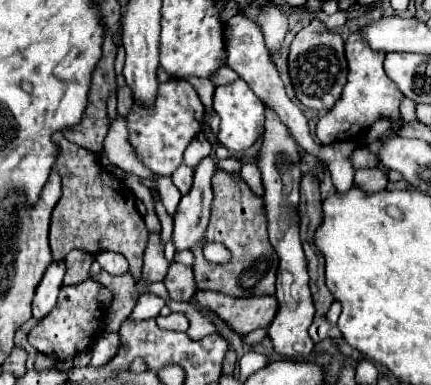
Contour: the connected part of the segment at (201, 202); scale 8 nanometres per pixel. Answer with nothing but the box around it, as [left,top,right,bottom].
[172,157,216,253]

